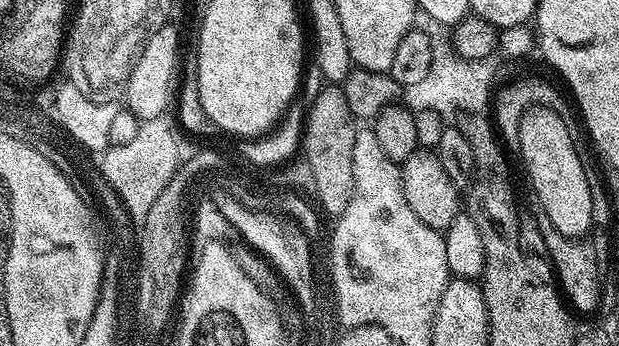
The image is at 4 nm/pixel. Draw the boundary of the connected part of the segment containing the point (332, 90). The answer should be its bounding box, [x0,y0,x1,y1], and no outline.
[307,84,358,215]

